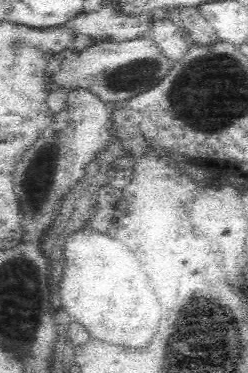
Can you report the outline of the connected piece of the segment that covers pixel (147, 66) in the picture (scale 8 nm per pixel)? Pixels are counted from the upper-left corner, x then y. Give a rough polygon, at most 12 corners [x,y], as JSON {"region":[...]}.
{"region":[[149,36],[31,46],[43,77],[106,105],[159,83],[172,66]]}

